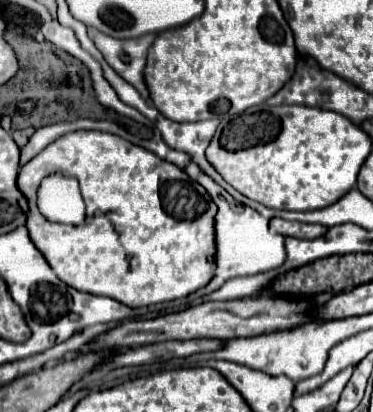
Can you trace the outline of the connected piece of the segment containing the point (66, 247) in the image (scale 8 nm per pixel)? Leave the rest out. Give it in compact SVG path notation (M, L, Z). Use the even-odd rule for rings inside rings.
M73 131L61 135L59 139L55 139L53 145L45 147L39 155L35 155L29 163L21 167L17 175L17 187L29 203L27 231L31 243L41 251L41 255L57 273L57 277L73 289L105 295L129 307L143 307L185 297L207 285L215 275L217 265L213 221L217 207L207 195L207 191L199 183L195 183L183 169L159 159L151 151L137 147L113 133ZM51 171L59 171L63 175L79 179L89 223L73 227L49 223L47 219L43 219L35 205L35 197L41 179Z

